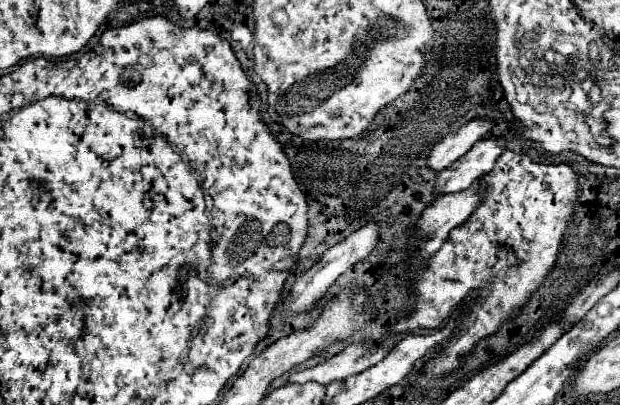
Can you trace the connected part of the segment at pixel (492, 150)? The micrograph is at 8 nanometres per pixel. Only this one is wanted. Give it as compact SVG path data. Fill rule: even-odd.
M490 137L476 143L456 163L440 171L436 181L436 193L456 193L468 189L478 177L492 171L496 159L504 153L504 139Z

